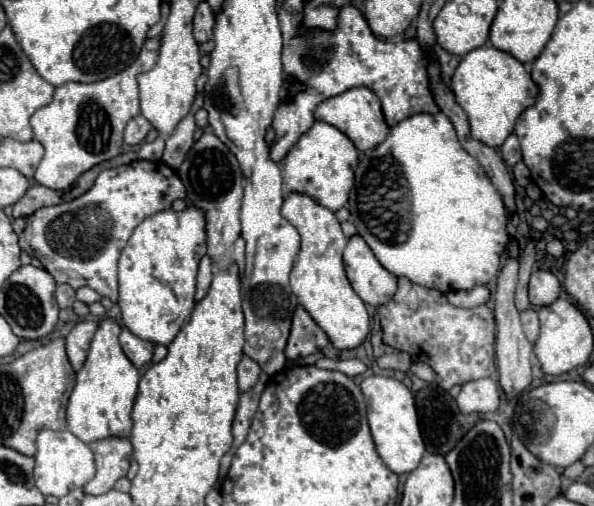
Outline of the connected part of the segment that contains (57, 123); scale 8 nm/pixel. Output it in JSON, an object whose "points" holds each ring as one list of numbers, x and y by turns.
{"points":[[159,37,147,39,133,65,121,73,95,83,65,83,55,89,53,101,37,109,31,117,35,139,45,147,45,155,35,171,35,181,51,189,67,189,91,167,113,159,123,147,125,125,139,115,137,75,157,63]]}

